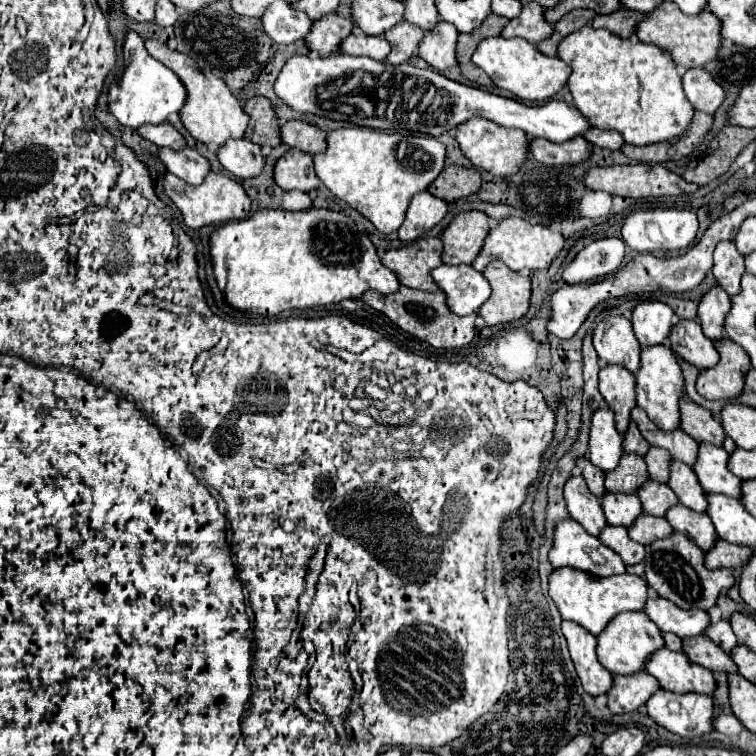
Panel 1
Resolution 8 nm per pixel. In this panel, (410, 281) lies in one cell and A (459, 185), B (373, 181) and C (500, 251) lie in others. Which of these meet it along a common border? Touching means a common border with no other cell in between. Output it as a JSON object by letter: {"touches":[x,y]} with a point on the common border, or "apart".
{"A":"apart","B":"apart","C":"apart"}

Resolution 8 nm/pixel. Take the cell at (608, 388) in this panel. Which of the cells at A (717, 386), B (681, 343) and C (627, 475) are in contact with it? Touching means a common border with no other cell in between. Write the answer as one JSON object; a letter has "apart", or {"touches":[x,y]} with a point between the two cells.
{"A":"apart","B":"apart","C":"apart"}

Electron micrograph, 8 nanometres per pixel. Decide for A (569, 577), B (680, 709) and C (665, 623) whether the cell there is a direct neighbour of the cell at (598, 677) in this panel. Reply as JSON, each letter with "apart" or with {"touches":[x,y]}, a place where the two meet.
{"A":{"touches":[580,625]},"B":"apart","C":"apart"}

